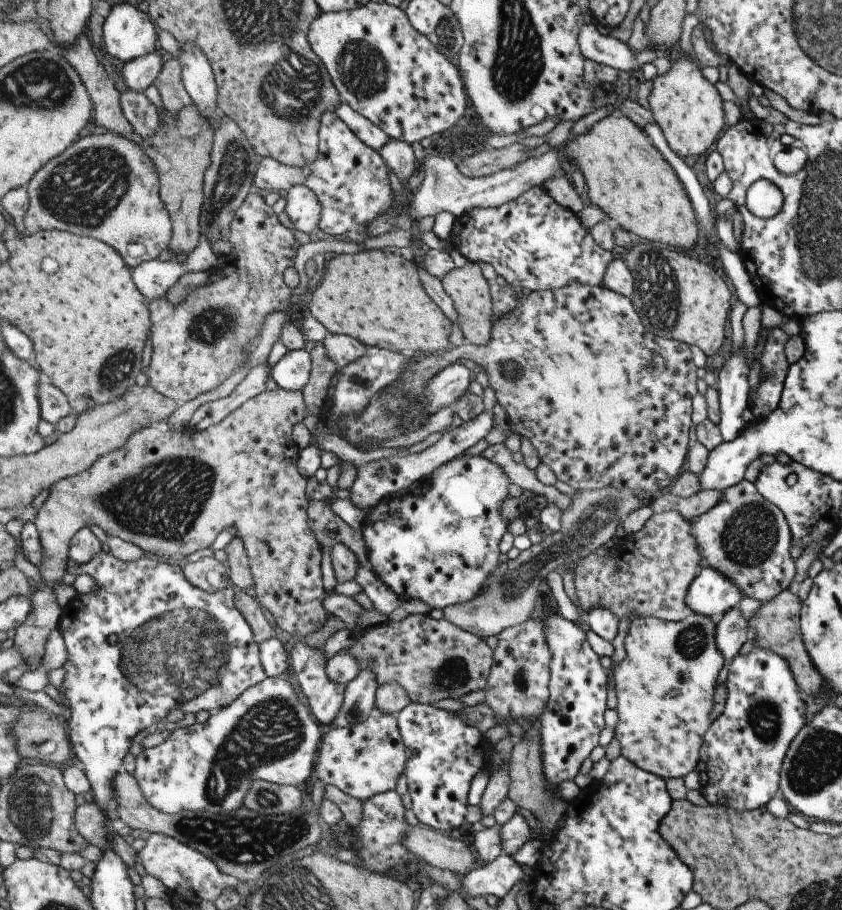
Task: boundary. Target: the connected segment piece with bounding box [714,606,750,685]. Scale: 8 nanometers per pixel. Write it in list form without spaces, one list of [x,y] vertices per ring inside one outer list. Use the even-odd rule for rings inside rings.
[[[737,606],[725,611],[714,628],[715,646],[723,657],[723,666],[717,674],[717,685],[726,681],[729,663],[738,655],[737,651],[748,637],[750,637],[748,624],[738,612]]]

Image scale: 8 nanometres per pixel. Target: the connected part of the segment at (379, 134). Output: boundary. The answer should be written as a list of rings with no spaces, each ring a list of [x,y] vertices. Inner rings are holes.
[[[343,102],[335,111],[341,120],[344,120],[349,128],[352,128],[352,131],[362,141],[365,141],[365,144],[376,151],[380,151],[391,140],[390,136],[379,125],[373,124],[372,120],[357,112],[349,103]]]

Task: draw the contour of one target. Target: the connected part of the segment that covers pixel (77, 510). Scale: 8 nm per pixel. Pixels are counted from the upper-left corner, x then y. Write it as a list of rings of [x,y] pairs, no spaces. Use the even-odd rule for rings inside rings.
[[[281,388],[276,391],[265,391],[255,398],[248,400],[238,409],[235,409],[230,415],[225,417],[225,420],[222,420],[220,423],[204,431],[196,431],[188,426],[181,432],[175,432],[173,429],[161,425],[141,429],[128,440],[128,443],[123,448],[114,450],[103,458],[100,458],[89,470],[78,475],[64,478],[60,480],[59,483],[55,483],[49,489],[49,496],[39,509],[35,519],[45,555],[43,564],[40,566],[44,584],[39,586],[34,585],[32,595],[32,601],[34,603],[32,611],[30,612],[29,618],[25,621],[25,624],[16,630],[16,634],[13,638],[13,646],[22,653],[26,659],[26,664],[29,667],[31,666],[31,668],[39,668],[39,666],[43,664],[43,656],[45,656],[45,648],[47,648],[47,642],[49,642],[49,634],[55,629],[59,630],[61,619],[64,616],[64,609],[57,600],[54,588],[60,586],[61,583],[59,582],[63,580],[65,572],[69,571],[68,569],[71,567],[67,560],[70,558],[70,544],[72,543],[72,538],[83,527],[93,526],[93,524],[103,528],[108,535],[128,540],[140,546],[145,552],[151,552],[157,556],[164,556],[164,558],[171,558],[173,560],[181,560],[181,558],[187,558],[187,556],[193,554],[193,552],[211,548],[213,542],[217,540],[217,536],[219,536],[223,530],[227,530],[227,528],[234,526],[237,530],[236,536],[243,539],[247,554],[250,558],[256,598],[273,614],[277,621],[277,625],[291,635],[296,634],[297,636],[303,637],[307,636],[307,634],[312,636],[314,632],[321,630],[331,617],[327,614],[328,610],[324,605],[327,592],[325,592],[323,574],[321,574],[321,549],[323,546],[321,546],[320,541],[316,539],[315,532],[313,532],[311,522],[308,519],[308,508],[311,502],[309,498],[307,498],[307,477],[301,474],[298,468],[301,450],[299,446],[295,444],[295,440],[293,440],[293,428],[295,428],[295,424],[305,420],[305,417],[310,413],[303,391],[290,391]]]

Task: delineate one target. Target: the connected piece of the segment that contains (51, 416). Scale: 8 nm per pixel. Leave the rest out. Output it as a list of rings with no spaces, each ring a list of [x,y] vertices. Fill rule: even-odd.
[[[47,379],[40,384],[40,403],[42,418],[53,424],[59,424],[73,412],[67,395]]]

